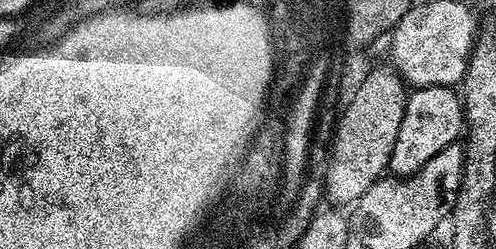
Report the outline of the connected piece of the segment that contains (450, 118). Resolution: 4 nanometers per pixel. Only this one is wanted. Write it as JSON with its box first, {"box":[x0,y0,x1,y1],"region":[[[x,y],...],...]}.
{"box":[388,87,463,177],"region":[[[452,87],[413,88],[408,93],[403,114],[403,126],[399,126],[399,138],[395,138],[395,150],[391,154],[388,171],[394,177],[414,176],[439,150],[454,143],[463,132],[463,100]]]}

